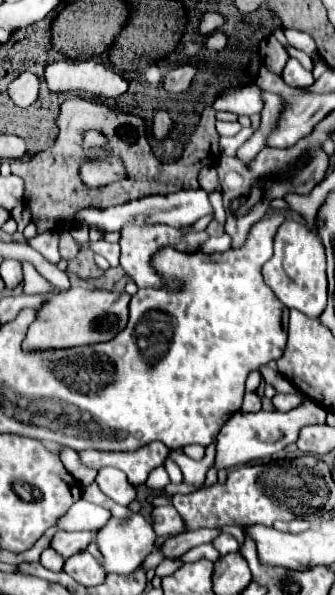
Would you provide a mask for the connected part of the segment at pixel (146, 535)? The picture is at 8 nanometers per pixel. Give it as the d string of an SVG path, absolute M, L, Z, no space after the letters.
M133 513L129 519L111 517L109 523L97 533L97 547L103 555L105 571L117 573L117 575L133 573L145 561L145 557L153 551L155 539L157 535L153 533L153 525L141 513Z

